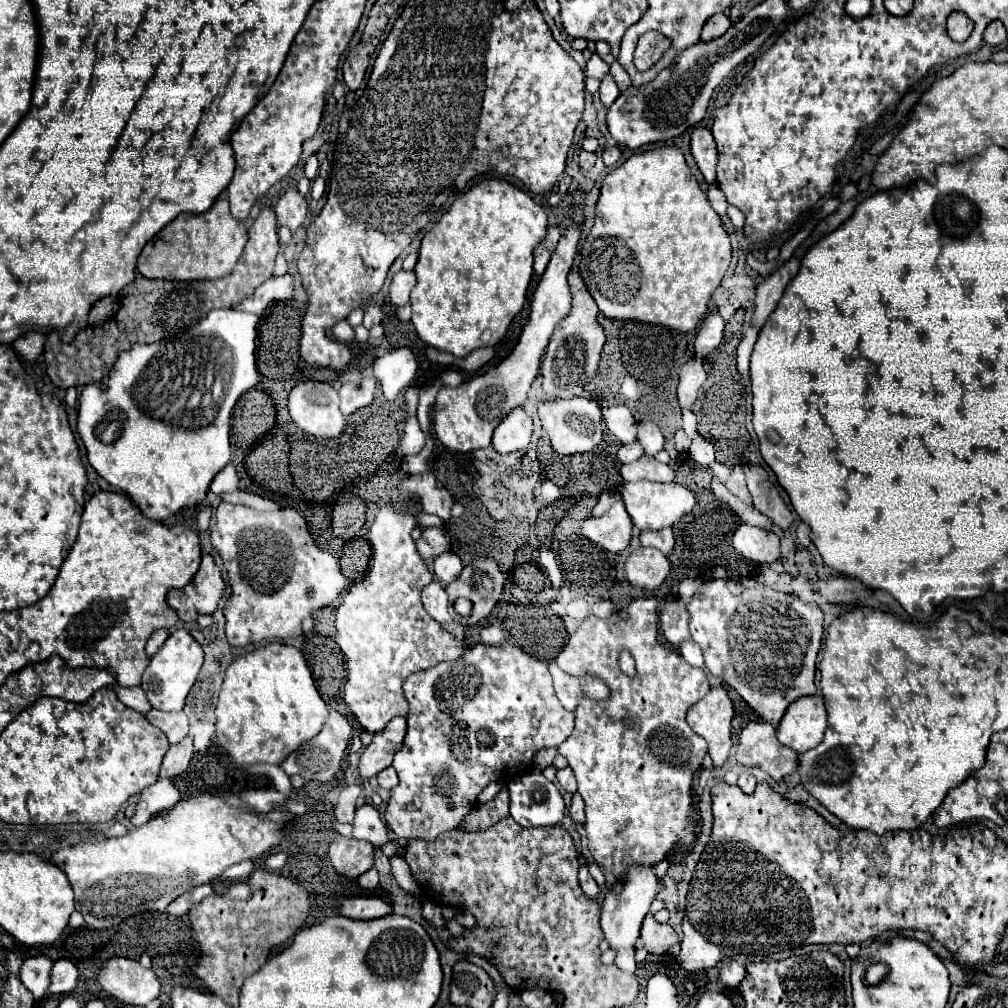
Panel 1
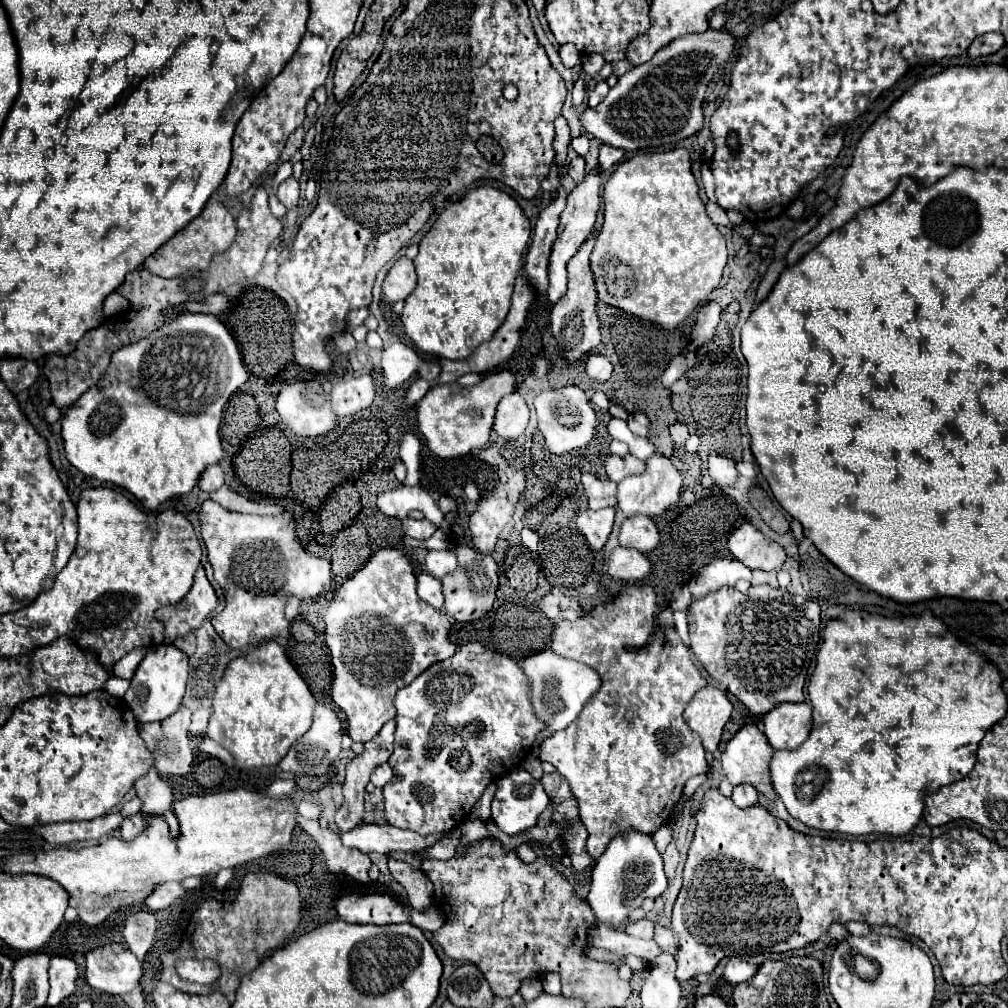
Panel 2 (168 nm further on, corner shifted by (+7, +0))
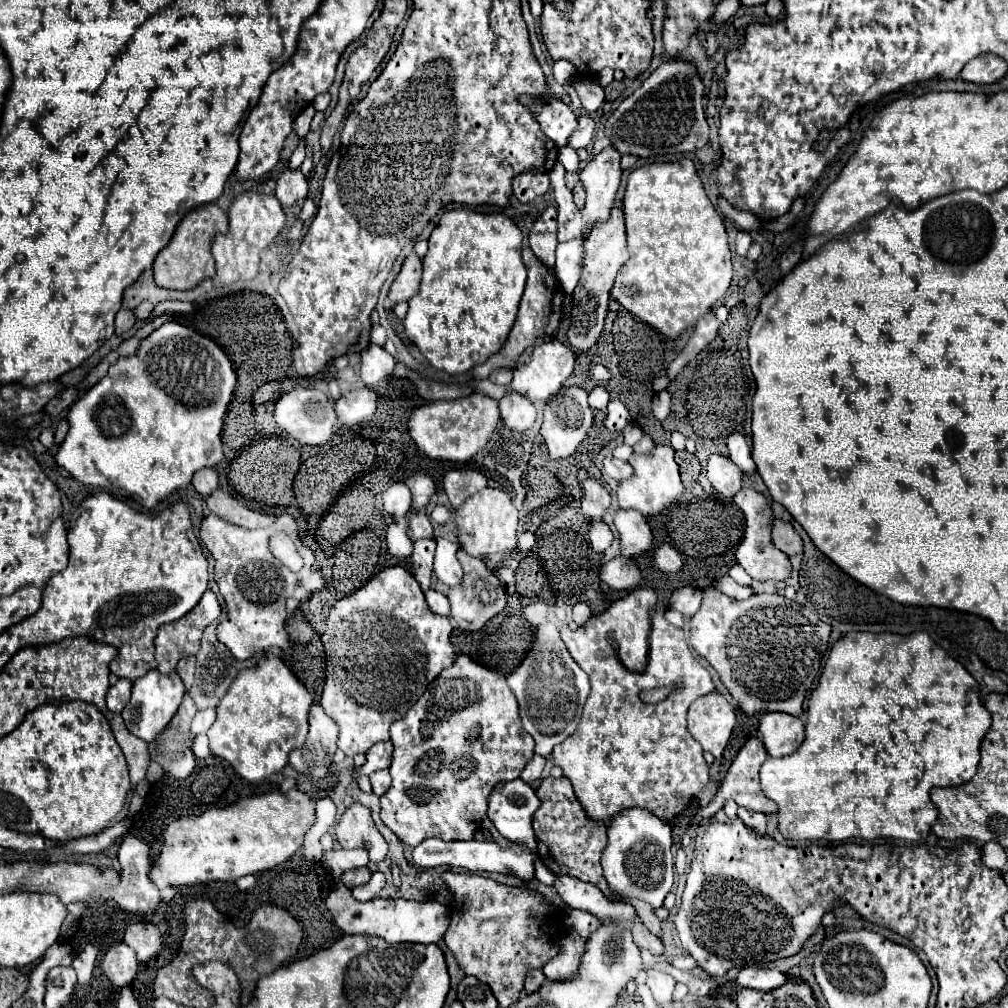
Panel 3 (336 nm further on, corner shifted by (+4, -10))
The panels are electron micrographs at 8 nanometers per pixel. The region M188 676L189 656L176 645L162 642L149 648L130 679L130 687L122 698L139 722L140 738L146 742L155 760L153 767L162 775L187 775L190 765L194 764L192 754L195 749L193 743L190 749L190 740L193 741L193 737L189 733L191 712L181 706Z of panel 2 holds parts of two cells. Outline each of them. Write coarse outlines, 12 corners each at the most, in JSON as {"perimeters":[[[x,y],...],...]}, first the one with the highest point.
{"perimeters":[[[149,648],[122,699],[139,724],[180,709],[189,656]],[[181,706],[139,724],[162,775],[187,775],[195,752]]]}

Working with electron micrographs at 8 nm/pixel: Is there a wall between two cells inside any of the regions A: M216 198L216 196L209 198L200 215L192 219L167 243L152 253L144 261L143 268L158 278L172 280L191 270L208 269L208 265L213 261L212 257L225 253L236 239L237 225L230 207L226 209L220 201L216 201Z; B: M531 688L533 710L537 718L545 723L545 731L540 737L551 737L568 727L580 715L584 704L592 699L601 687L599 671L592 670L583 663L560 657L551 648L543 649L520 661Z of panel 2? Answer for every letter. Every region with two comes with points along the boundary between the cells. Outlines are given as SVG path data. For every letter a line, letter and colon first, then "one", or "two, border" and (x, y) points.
A: one
B: one

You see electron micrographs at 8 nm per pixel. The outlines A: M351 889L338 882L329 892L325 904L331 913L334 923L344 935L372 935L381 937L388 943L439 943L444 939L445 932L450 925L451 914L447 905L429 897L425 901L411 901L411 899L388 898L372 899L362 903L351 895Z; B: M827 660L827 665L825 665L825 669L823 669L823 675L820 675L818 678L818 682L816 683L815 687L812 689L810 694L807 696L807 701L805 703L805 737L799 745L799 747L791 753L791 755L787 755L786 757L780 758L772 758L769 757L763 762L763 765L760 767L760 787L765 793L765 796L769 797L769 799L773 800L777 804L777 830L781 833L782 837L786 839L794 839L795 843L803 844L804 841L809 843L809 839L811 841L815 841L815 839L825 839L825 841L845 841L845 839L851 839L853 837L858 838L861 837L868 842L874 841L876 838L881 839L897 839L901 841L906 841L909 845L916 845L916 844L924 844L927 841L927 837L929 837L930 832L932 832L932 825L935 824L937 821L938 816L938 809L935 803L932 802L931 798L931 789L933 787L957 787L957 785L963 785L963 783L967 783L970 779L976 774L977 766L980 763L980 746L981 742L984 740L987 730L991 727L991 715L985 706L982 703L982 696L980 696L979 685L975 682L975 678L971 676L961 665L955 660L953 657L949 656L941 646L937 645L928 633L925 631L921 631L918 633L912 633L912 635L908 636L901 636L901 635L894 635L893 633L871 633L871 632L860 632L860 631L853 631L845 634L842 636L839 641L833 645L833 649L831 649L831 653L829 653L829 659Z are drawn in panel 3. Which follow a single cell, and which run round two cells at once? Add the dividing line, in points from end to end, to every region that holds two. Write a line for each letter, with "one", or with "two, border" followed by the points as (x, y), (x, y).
A: one
B: one

